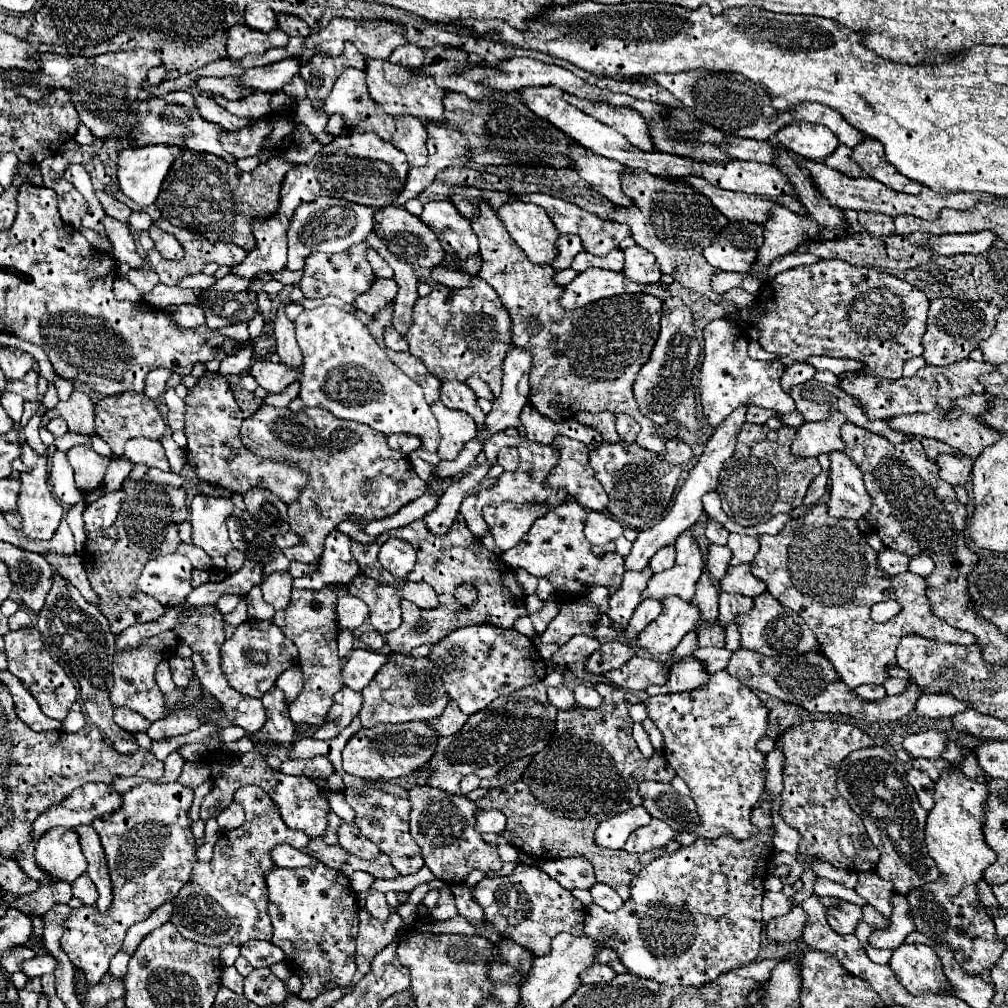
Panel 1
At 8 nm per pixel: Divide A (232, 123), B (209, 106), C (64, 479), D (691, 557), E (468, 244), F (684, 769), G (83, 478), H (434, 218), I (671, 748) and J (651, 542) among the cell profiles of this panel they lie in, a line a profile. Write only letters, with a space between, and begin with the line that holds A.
A B
C
D
E H
F I
G
J

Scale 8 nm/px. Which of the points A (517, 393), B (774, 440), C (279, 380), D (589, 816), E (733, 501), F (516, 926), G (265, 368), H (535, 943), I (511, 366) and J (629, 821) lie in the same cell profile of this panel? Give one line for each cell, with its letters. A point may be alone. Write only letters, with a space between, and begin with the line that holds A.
A I
B E
C G
D
F H
J

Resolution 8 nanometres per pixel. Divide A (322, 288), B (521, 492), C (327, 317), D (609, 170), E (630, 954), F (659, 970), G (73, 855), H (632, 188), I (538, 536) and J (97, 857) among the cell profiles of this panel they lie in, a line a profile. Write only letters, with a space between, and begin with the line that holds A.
A
B
C
D
E F
G
H
I
J

